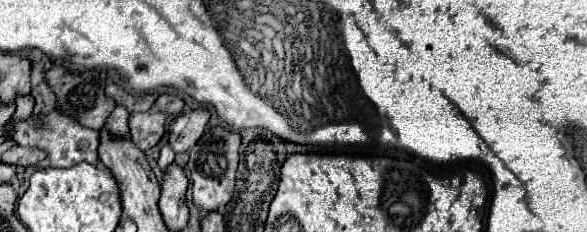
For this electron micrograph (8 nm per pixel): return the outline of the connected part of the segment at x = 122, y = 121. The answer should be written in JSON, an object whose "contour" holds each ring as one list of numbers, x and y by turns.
{"contour":[[124,106,114,108,114,112,106,120,106,130,110,132,110,136,128,136,130,134,128,116,130,114,128,114,128,110]]}

